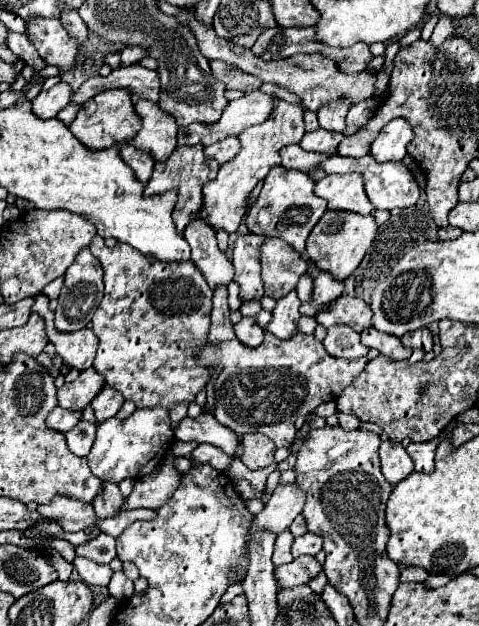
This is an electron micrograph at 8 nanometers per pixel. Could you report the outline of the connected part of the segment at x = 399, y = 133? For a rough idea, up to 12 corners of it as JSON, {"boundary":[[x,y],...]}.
{"boundary":[[393,119],[371,143],[381,163],[401,161],[415,131]]}

